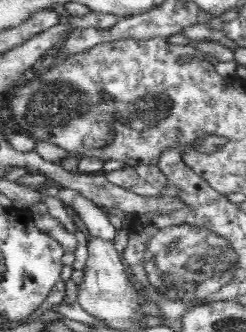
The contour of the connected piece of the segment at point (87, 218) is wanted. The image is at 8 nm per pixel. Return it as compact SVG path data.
M62 189L58 198L63 204L73 206L77 216L79 215L82 218L91 236L97 236L110 242L113 242L114 238L119 239L119 236L115 234L117 228L107 219L107 212L104 208L83 198L79 193L75 193L71 189Z

